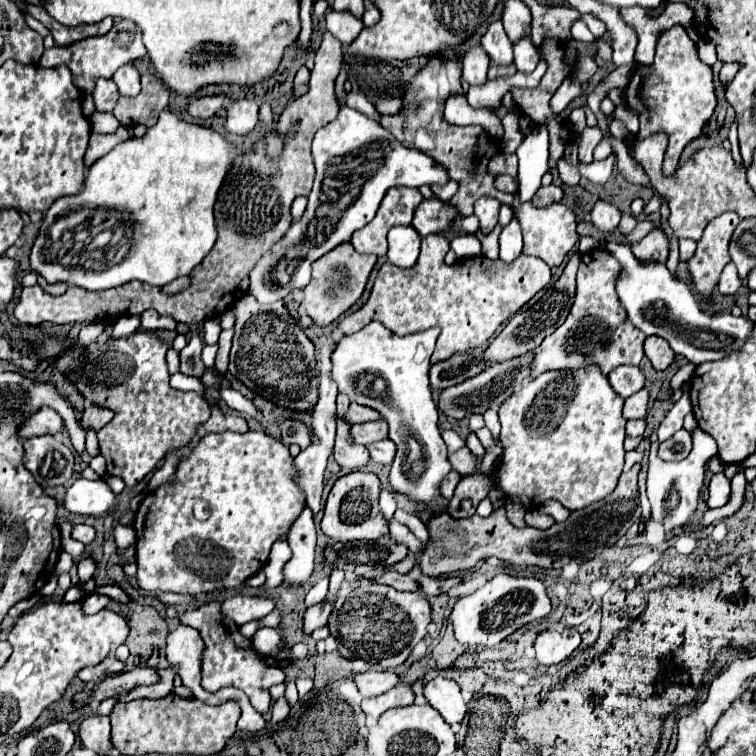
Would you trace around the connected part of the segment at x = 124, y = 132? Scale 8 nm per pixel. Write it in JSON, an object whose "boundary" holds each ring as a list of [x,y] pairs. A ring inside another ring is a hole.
{"boundary":[[[119,126],[113,134],[99,134],[92,132],[90,135],[88,149],[84,156],[84,163],[89,168],[94,161],[110,152],[118,143],[132,136],[132,128]]]}

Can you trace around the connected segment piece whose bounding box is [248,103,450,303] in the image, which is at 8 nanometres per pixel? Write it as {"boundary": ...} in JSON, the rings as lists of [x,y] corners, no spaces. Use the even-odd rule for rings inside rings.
{"boundary":[[[346,103],[340,105],[340,113],[334,121],[330,121],[326,127],[322,127],[312,141],[312,157],[316,165],[316,179],[314,187],[308,195],[308,207],[300,221],[294,221],[290,231],[284,235],[282,241],[278,241],[254,267],[250,273],[250,289],[258,303],[274,303],[278,299],[284,299],[294,289],[302,289],[310,281],[310,265],[336,245],[350,241],[352,233],[362,229],[366,223],[370,223],[376,215],[376,209],[386,195],[390,187],[404,185],[404,187],[422,187],[422,185],[446,185],[450,181],[450,175],[446,175],[446,167],[440,163],[434,163],[430,155],[422,151],[414,151],[410,147],[404,147],[390,131],[382,129],[378,121],[368,119],[366,115],[358,113],[356,109],[350,109]]]}

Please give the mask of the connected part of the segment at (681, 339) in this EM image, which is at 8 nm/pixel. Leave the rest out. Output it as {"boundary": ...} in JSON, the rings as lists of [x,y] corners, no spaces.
{"boundary":[[[608,241],[606,251],[610,251],[610,255],[614,255],[614,259],[620,263],[616,293],[628,313],[630,323],[646,335],[664,337],[674,353],[684,355],[690,363],[700,365],[706,361],[724,359],[732,351],[742,349],[750,337],[750,331],[754,331],[754,323],[748,317],[734,317],[730,313],[706,315],[686,283],[674,279],[664,263],[642,263],[640,259],[634,259],[628,243]]]}

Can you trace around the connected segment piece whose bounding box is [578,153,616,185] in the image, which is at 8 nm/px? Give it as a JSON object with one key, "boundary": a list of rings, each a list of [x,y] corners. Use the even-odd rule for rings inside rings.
{"boundary":[[[612,153],[610,157],[606,157],[606,161],[592,161],[592,163],[580,163],[578,169],[580,169],[580,177],[586,177],[598,185],[604,185],[612,171],[614,171],[614,165],[616,165],[616,153]]]}

